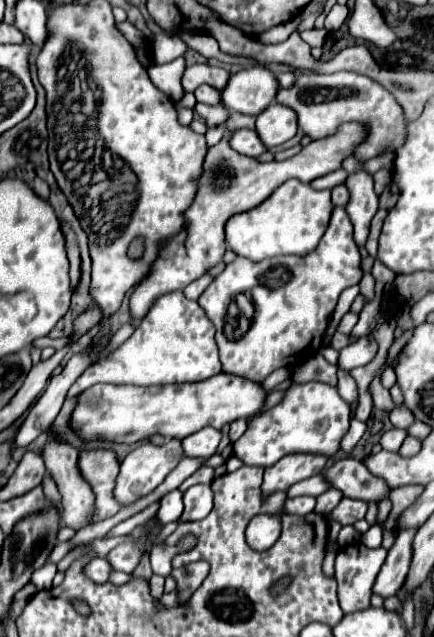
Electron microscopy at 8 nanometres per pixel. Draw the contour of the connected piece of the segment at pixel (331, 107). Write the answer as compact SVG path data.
M351 71L333 73L333 75L299 75L291 89L281 89L277 93L279 103L293 107L299 119L299 129L305 131L311 139L325 139L337 133L339 125L357 121L361 123L369 135L357 145L355 159L365 163L385 151L397 151L407 139L407 117L397 99L379 83L365 75L357 75Z

